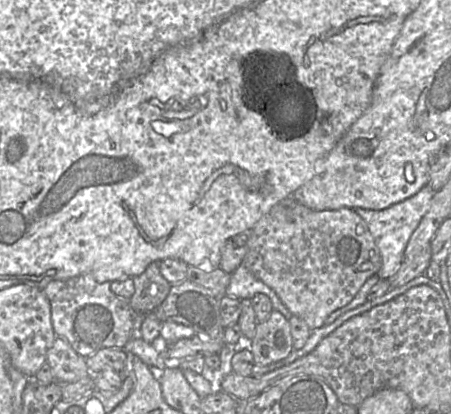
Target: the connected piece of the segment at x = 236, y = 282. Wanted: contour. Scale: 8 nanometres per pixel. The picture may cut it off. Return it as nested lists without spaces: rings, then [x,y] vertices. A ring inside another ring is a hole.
[[[240,264],[230,275],[227,296],[243,300],[252,299],[256,294],[262,293],[270,298],[273,308],[281,312],[287,320],[293,316],[275,291],[257,279],[245,265]]]

